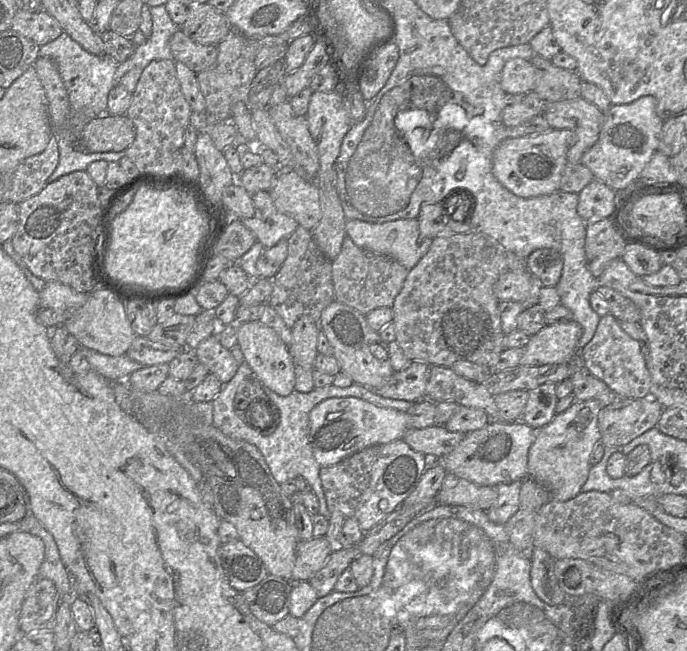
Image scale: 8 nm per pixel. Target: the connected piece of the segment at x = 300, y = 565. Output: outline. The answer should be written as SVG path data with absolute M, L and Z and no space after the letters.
M324 537L299 541L292 581L309 581L324 566L334 549L335 546Z

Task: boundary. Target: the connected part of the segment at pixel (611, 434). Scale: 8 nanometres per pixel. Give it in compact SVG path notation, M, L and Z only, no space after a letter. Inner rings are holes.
M654 396L624 399L601 408L598 413L600 441L604 446L622 447L656 427L663 406Z

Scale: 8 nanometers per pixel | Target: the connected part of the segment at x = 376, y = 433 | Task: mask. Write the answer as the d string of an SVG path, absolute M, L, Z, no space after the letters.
M355 397L329 398L309 414L309 441L315 460L329 467L368 447L401 440L409 429L405 412L373 405Z

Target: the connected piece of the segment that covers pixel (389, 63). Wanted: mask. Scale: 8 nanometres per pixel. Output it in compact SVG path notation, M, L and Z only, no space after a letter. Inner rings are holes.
M394 42L381 48L366 65L358 86L366 101L372 100L384 87L398 58L399 49Z

